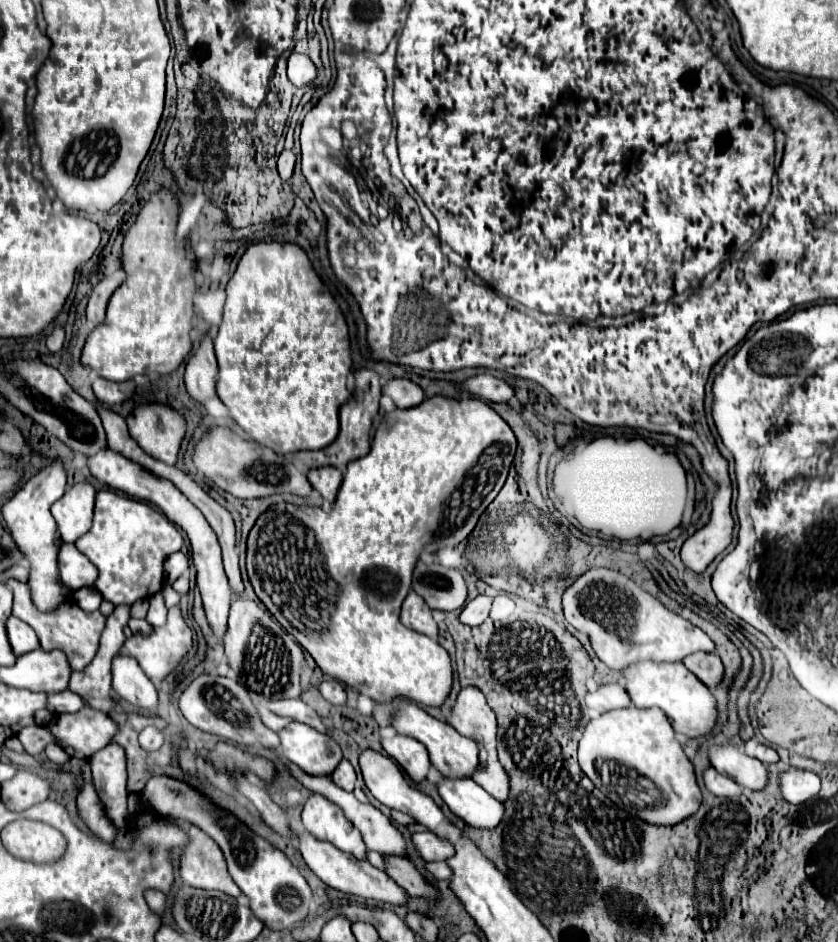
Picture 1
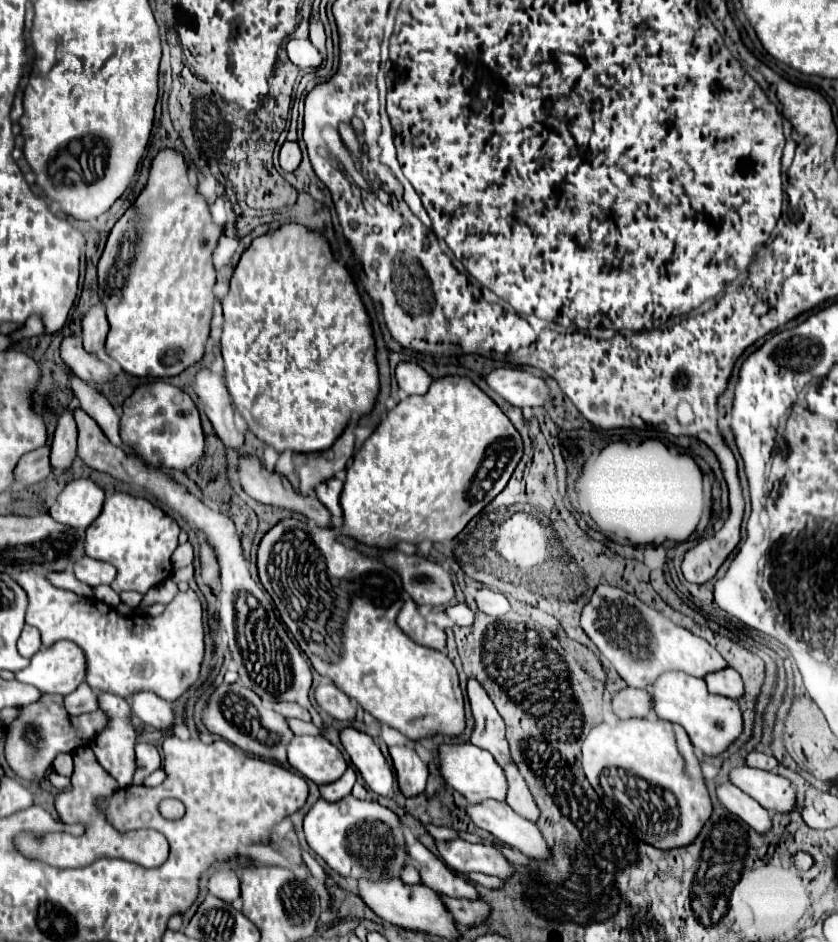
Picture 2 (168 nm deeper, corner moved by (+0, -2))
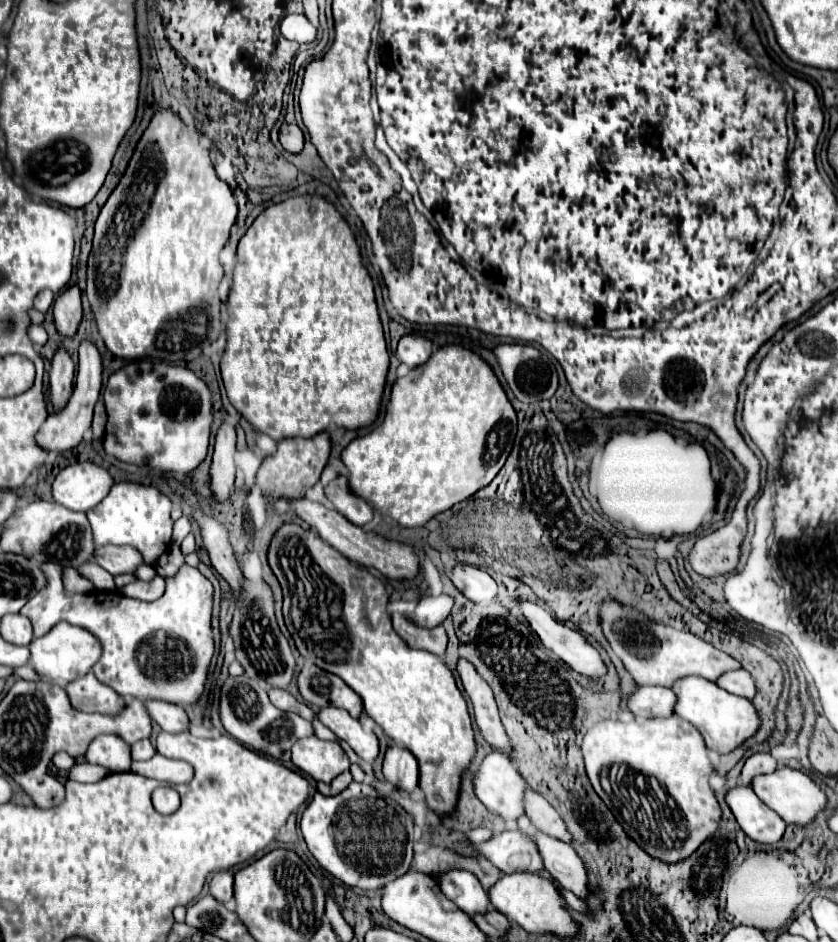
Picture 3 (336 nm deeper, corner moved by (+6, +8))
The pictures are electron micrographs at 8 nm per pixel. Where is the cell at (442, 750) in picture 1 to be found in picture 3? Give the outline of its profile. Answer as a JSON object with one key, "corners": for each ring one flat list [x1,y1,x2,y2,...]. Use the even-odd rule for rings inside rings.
{"corners":[[497,751,489,753,473,775,473,789,477,799,499,813,503,819,517,819,523,815,525,779,509,763,509,759]]}

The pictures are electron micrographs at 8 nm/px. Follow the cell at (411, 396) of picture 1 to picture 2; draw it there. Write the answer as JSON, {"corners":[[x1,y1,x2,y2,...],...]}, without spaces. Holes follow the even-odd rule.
{"corners":[[411,361,399,363,395,377,397,377,399,387,407,395,425,395,425,391,429,389,429,385,433,381,433,377,423,367,419,367,417,363,411,363]]}

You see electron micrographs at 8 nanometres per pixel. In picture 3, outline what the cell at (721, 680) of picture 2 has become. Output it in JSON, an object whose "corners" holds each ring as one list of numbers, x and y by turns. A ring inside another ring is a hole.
{"corners":[[735,669,731,673,723,673,719,681,715,681,725,691,731,691,733,695,741,695,745,699,753,699,755,695,755,681,745,669]]}

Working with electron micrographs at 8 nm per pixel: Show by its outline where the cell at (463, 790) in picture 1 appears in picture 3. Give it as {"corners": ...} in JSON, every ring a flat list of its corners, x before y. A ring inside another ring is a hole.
{"corners":[[527,815,515,819,517,829,527,835,535,847,539,849,545,869,569,891,573,891,577,897,587,897,587,871,583,867,583,861,577,857,575,849,567,845,565,841,559,841,555,837,545,837,545,833,539,833,535,825,531,825,531,819]]}

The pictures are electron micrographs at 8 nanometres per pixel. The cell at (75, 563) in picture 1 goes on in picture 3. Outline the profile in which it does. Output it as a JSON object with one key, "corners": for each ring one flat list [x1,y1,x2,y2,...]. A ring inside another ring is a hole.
{"corners":[[115,545,95,549,93,561,111,575,133,573,135,567,143,563,141,555,133,547,115,547]]}

